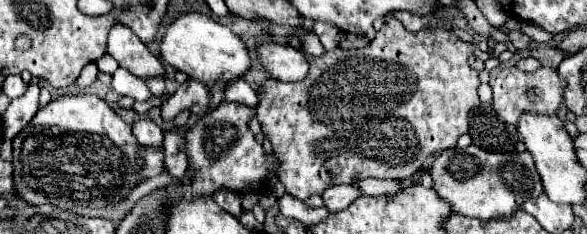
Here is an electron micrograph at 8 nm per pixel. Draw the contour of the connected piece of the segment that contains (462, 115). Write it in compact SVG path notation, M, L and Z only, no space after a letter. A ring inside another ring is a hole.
M390 19L388 23L382 25L382 29L376 33L376 37L362 49L342 49L336 47L332 51L324 51L324 55L320 57L312 57L308 53L304 53L310 71L308 75L298 81L298 83L282 83L276 79L266 79L260 83L258 87L258 105L256 105L256 117L262 125L262 133L264 137L272 143L274 155L278 159L278 179L282 181L282 185L286 187L286 193L290 193L292 197L304 201L310 195L322 195L322 191L330 185L340 185L340 183L350 183L354 179L366 179L366 177L378 177L378 179L406 179L412 173L420 171L424 161L434 155L434 153L442 153L446 149L454 149L456 141L460 135L464 135L468 131L468 113L472 107L478 105L478 71L474 71L468 65L468 57L472 53L482 53L478 51L478 47L474 43L466 43L460 41L452 31L446 29L422 29L418 33L410 33L404 29L404 25L398 19ZM328 161L328 183L320 177L320 169L324 167L324 163Z

